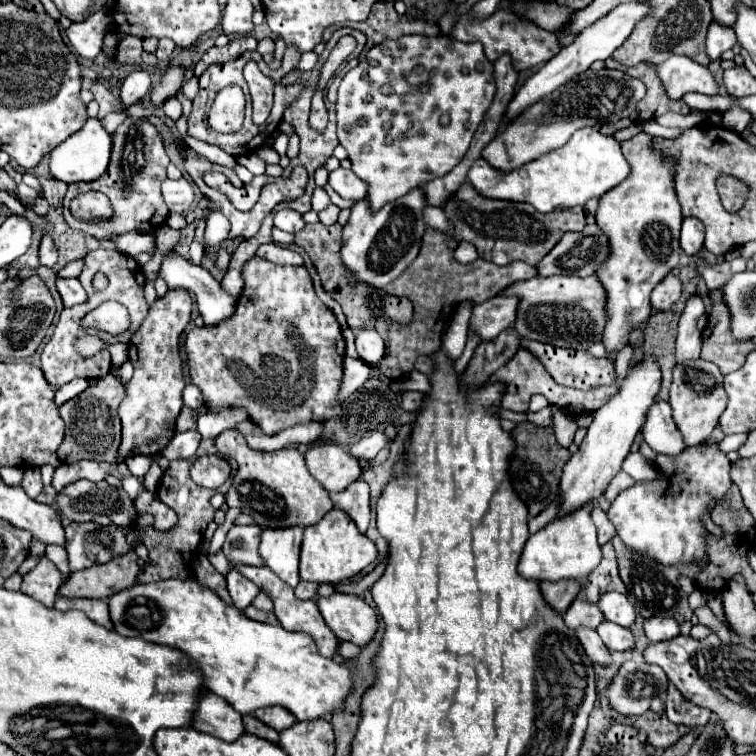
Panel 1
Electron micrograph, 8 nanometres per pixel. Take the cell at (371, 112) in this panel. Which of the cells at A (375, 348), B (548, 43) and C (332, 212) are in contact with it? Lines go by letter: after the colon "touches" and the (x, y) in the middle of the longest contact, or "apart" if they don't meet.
A: apart
B: touches (473, 42)
C: apart

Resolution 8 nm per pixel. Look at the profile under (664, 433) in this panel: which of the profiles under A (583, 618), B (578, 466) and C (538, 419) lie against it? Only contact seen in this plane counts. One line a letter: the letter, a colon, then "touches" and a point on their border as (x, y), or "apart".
A: apart
B: touches (646, 418)
C: apart

